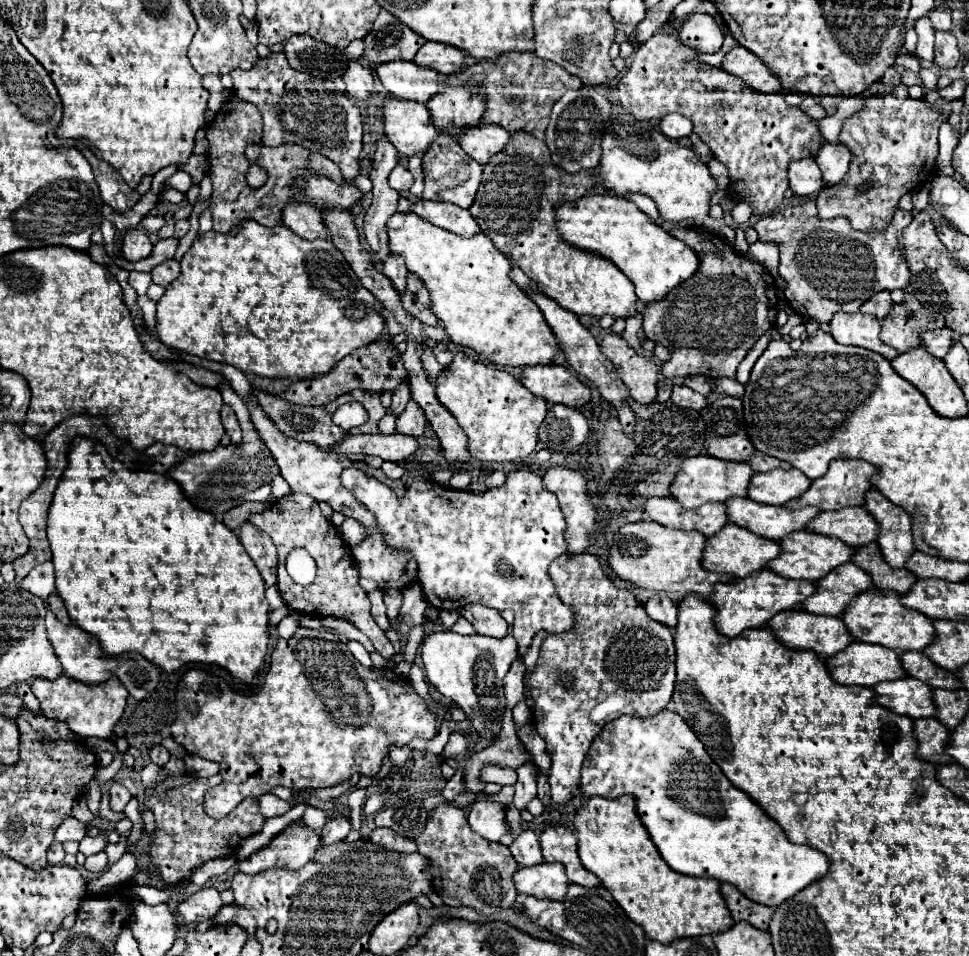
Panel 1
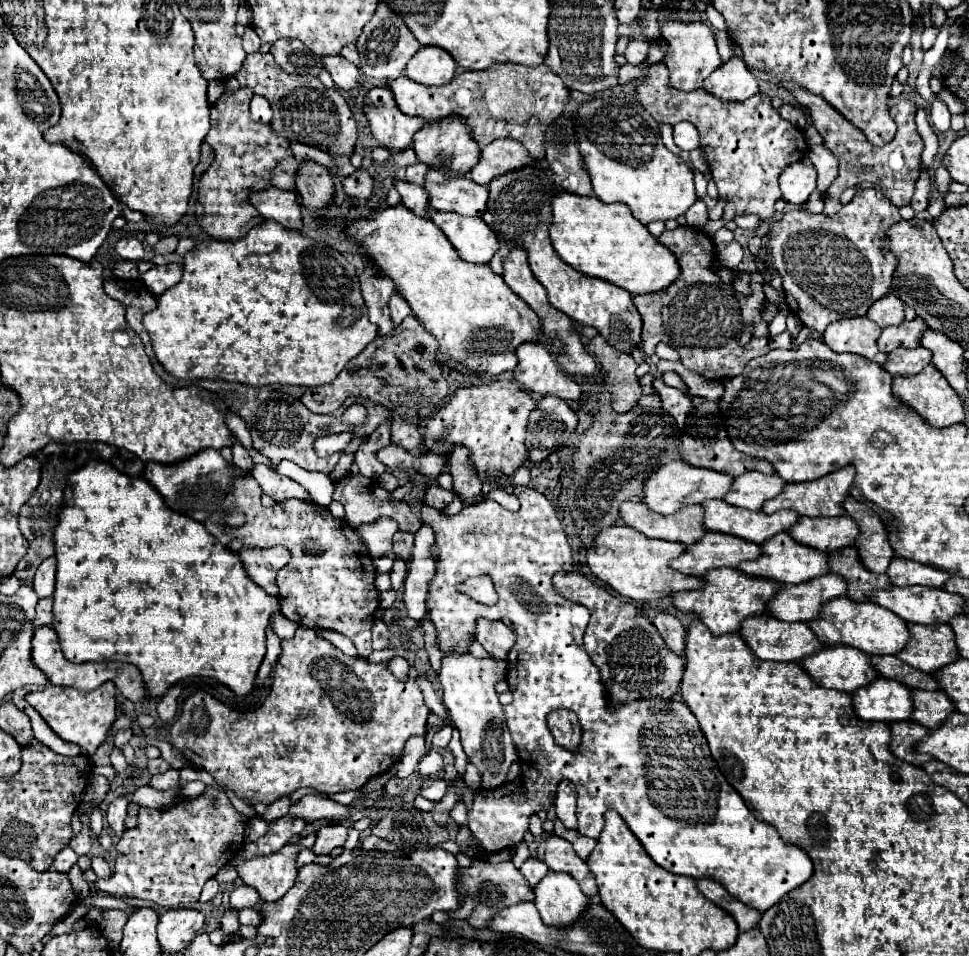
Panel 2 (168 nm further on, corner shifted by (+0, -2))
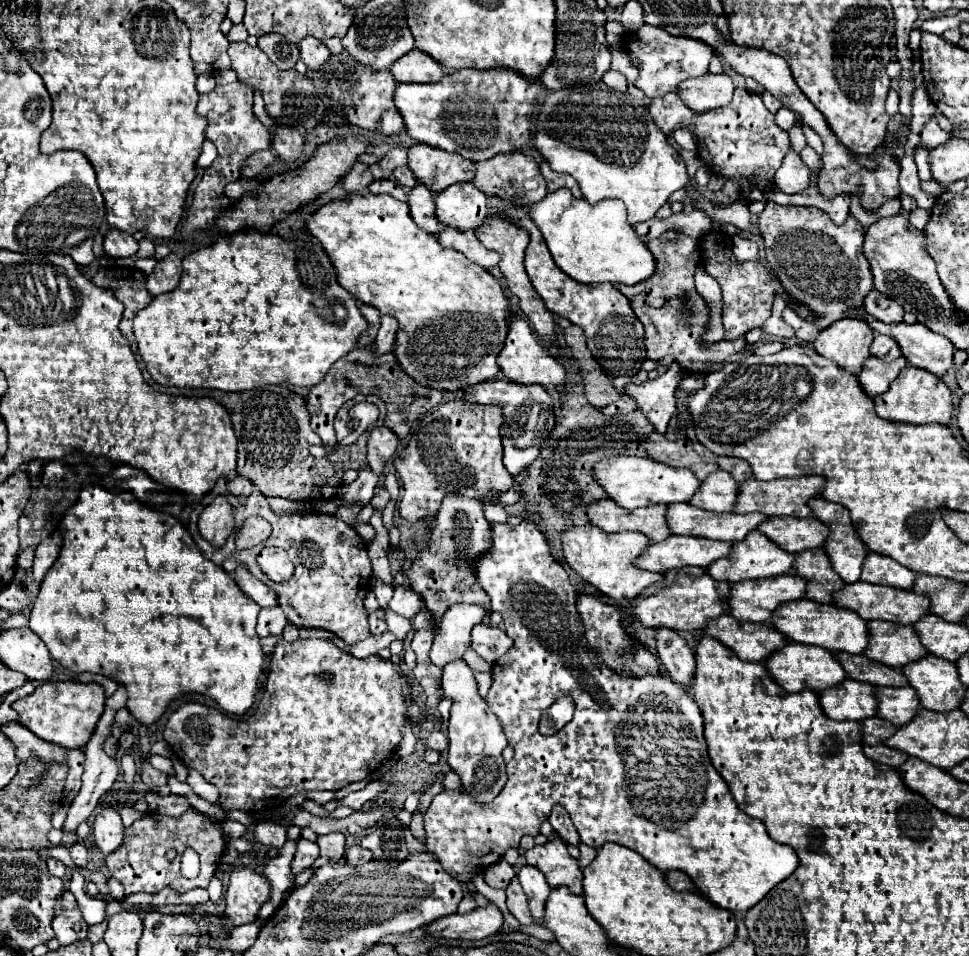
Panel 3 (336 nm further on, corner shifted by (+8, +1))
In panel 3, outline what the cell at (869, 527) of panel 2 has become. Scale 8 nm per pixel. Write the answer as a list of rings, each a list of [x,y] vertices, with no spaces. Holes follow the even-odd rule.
[[[822,496],[812,498],[810,508],[816,518],[824,520],[832,528],[832,536],[828,536],[828,544],[824,544],[824,550],[830,556],[832,568],[848,584],[860,580],[860,572],[864,566],[864,558],[868,556],[868,548],[860,540],[848,508],[836,502],[828,502]]]

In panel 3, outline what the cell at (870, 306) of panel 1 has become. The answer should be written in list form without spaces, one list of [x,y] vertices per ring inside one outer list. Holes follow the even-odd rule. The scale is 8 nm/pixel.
[[[872,290],[864,298],[864,312],[868,312],[868,316],[872,316],[884,324],[902,322],[902,316],[904,316],[904,308],[900,304],[896,304],[894,300],[890,300],[888,296],[884,296],[876,290]]]

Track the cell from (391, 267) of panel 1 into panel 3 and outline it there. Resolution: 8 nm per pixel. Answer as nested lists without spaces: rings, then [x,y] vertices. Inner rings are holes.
[[[382,316],[382,324],[380,324],[380,330],[378,330],[378,336],[376,336],[376,342],[374,342],[374,348],[376,352],[384,354],[392,348],[394,344],[394,338],[396,338],[396,330],[398,330],[398,324],[392,316]]]

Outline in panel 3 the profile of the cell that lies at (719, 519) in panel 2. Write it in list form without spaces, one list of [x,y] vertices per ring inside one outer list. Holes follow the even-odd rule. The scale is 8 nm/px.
[[[688,502],[668,506],[668,524],[674,534],[692,534],[710,540],[740,542],[748,532],[768,520],[760,512],[736,514],[736,512],[708,512]]]

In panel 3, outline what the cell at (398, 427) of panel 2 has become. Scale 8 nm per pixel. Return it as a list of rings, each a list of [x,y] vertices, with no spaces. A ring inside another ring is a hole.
[[[386,426],[374,428],[370,432],[370,438],[368,438],[368,464],[372,466],[372,470],[376,474],[382,474],[384,464],[396,454],[398,444],[400,444],[398,436]]]

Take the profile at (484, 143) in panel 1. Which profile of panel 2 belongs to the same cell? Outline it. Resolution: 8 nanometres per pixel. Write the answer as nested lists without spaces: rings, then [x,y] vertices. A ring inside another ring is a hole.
[[[496,139],[488,147],[482,149],[480,163],[466,175],[474,183],[488,185],[496,175],[504,175],[508,171],[516,171],[516,167],[532,165],[532,157],[514,139]]]

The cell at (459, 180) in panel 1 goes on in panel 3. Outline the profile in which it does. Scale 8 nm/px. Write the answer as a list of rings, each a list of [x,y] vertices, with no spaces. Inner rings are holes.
[[[470,182],[452,184],[446,190],[434,194],[434,204],[438,222],[460,230],[476,228],[488,216],[486,196]]]

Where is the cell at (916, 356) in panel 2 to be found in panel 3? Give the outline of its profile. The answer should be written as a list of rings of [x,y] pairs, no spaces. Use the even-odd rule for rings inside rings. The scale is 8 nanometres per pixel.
[[[870,356],[864,362],[864,368],[858,374],[858,380],[860,380],[862,388],[868,392],[868,396],[878,396],[890,388],[890,384],[900,376],[900,372],[906,366],[908,366],[908,360],[904,356],[896,358],[890,364],[886,364],[882,358]]]

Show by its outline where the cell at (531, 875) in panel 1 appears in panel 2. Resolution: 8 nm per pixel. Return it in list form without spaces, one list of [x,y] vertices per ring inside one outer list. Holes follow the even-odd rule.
[[[550,871],[538,883],[534,893],[536,893],[536,909],[538,909],[544,925],[548,925],[548,927],[572,927],[572,923],[576,923],[576,919],[580,919],[580,915],[584,913],[584,907],[588,907],[588,903],[592,903],[592,899],[580,891],[578,883],[568,873]]]

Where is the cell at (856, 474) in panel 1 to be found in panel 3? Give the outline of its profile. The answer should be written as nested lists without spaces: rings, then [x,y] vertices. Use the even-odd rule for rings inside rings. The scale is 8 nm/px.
[[[804,476],[804,478],[784,478],[784,480],[772,480],[772,482],[760,482],[756,478],[746,480],[740,484],[738,502],[734,512],[738,514],[750,514],[750,512],[764,512],[766,516],[796,516],[796,518],[808,518],[812,516],[812,510],[808,506],[810,498],[816,498],[820,490],[824,488],[824,476]]]

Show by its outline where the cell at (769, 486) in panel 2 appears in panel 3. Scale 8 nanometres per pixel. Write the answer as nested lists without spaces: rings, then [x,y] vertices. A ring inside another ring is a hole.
[[[714,472],[704,480],[692,496],[694,506],[710,510],[710,512],[732,512],[738,498],[738,484],[734,482],[730,472]]]

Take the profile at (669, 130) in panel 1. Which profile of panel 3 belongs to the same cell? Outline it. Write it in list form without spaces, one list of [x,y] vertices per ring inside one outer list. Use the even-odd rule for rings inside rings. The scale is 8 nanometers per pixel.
[[[676,130],[676,132],[672,132],[672,136],[674,136],[676,144],[682,146],[684,150],[696,150],[696,138],[692,136],[692,132],[688,132],[688,130]]]

